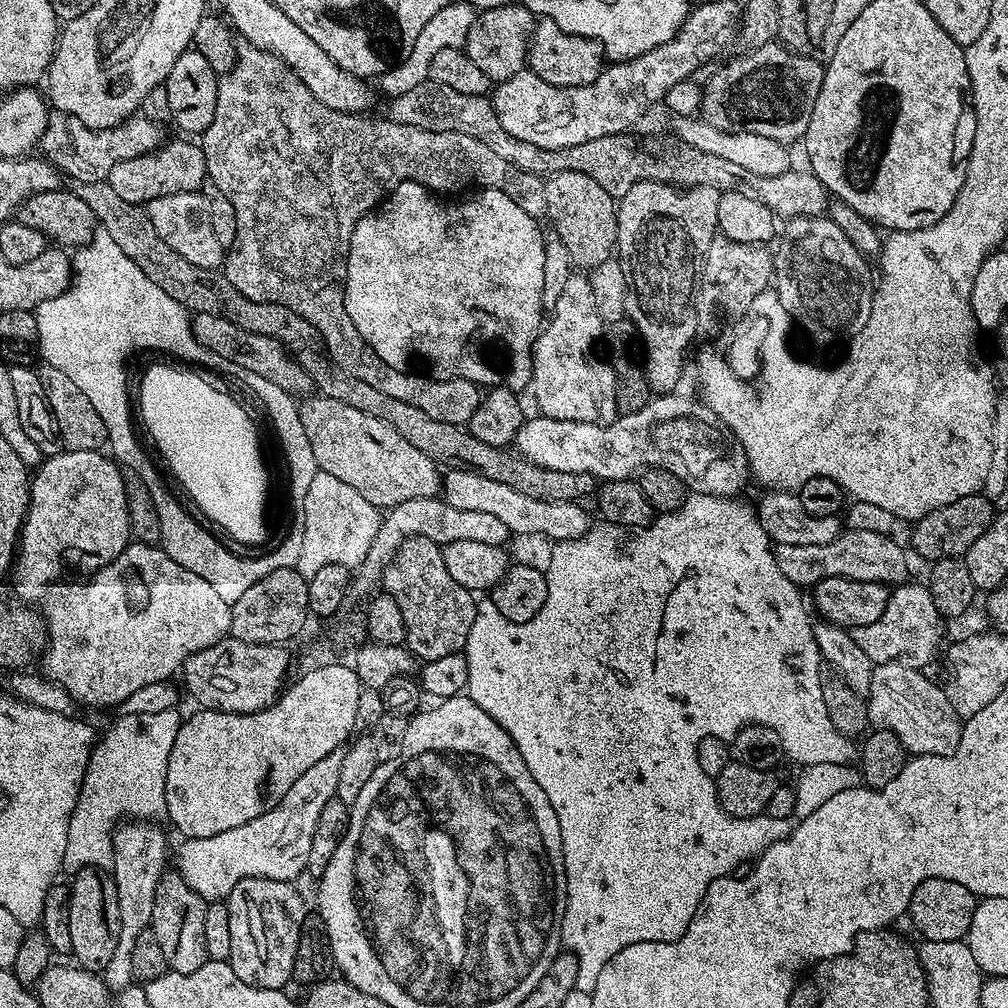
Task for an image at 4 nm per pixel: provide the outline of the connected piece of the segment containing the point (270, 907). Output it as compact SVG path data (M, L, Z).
M251 876L230 890L226 901L230 914L230 954L226 963L232 967L234 974L238 974L238 978L242 978L242 982L259 988L283 989L284 983L292 980L294 954L298 954L298 938L306 915L304 900L296 886L286 880Z

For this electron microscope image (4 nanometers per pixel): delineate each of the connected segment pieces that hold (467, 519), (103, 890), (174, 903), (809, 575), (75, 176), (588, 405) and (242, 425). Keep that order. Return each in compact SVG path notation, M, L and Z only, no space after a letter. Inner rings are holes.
M439 495L410 498L410 502L398 502L398 506L387 509L383 513L378 534L374 534L374 542L370 542L370 550L366 550L366 558L354 572L354 588L360 592L368 592L384 579L386 565L395 556L404 540L412 536L430 538L441 546L450 542L486 542L486 546L504 546L510 539L506 522L494 518L494 514L485 514L482 510L460 510L458 506L450 506Z
M86 867L70 880L70 946L75 963L88 972L103 973L118 946L118 894L111 875L99 867Z
M175 870L165 871L158 882L158 890L154 894L154 914L151 930L154 938L158 938L162 955L166 957L169 969L178 974L194 974L198 966L208 960L206 950L206 910L208 904Z
M844 530L832 542L822 542L822 546L776 544L774 551L778 570L797 586L814 586L828 576L895 586L909 579L908 560L892 539L891 535L873 534L867 530Z
M49 111L45 132L39 140L39 151L69 181L102 182L108 179L110 170L126 158L138 158L153 152L162 143L161 125L147 120L143 114L133 114L115 128L88 128L78 118L65 112Z
M584 274L569 275L566 287L558 302L550 310L546 323L541 327L540 337L532 345L532 382L530 393L543 415L570 422L609 424L616 419L616 375L607 359L596 357L596 339L601 339L606 325L598 314L591 279Z
M152 364L144 372L144 377L140 380L140 408L138 404L138 416L144 419L144 424L148 427L148 432L152 435L152 440L156 443L158 451L164 455L164 460L168 463L170 471L176 475L176 480L188 491L188 496L225 532L225 537L233 536L240 544L260 544L268 536L268 468L264 465L264 452L260 449L260 436L256 433L256 424L248 417L248 412L232 396L227 396L220 388L215 388L208 380L203 380L199 376L199 371L189 370L184 366L171 368L168 364Z

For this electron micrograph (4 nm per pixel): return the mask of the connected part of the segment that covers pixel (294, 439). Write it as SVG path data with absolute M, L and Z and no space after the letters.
M96 231L87 244L75 249L70 268L75 276L68 289L37 304L34 309L38 326L38 352L44 355L43 363L70 374L78 390L90 398L90 406L98 410L98 418L102 418L102 426L106 426L106 448L116 463L124 468L132 468L134 474L146 482L146 490L150 490L150 498L154 498L154 510L158 510L159 547L170 558L174 558L178 566L186 566L186 570L198 574L198 578L206 578L206 582L210 582L210 586L214 586L217 594L228 604L238 602L238 598L242 598L242 594L246 594L254 582L266 578L266 574L279 568L295 568L298 553L302 550L303 515L296 514L288 537L273 552L265 556L235 556L224 549L223 539L215 540L180 505L179 498L168 489L155 462L148 457L147 450L136 437L136 428L132 425L134 408L128 405L128 372L124 369L124 363L135 348L157 348L160 352L177 356L180 359L177 361L192 366L205 364L216 372L224 371L237 376L264 403L272 419L272 428L280 439L280 448L288 463L292 500L296 506L300 506L303 505L306 490L310 482L314 482L314 474L318 469L314 462L314 450L310 450L310 438L306 438L306 430L302 430L297 397L282 390L282 386L274 386L274 382L266 382L266 378L258 374L250 374L250 370L242 366L234 366L234 362L222 358L222 354L206 350L206 346L194 338L188 309L174 302L174 298L170 298L162 286L155 284L137 264L130 262L130 258L122 254L110 234Z

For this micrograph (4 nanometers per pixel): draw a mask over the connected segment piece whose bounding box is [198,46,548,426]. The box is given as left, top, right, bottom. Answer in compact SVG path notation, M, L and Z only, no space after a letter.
M244 46L239 49L235 66L218 83L218 98L214 106L214 122L199 137L198 143L206 158L206 170L208 171L208 180L215 191L222 193L226 198L230 198L230 206L234 206L234 214L238 222L236 231L236 241L232 247L227 249L222 265L222 275L228 279L230 286L238 290L246 298L254 302L270 302L271 304L286 304L290 308L296 309L301 316L310 322L310 326L316 328L316 333L323 340L325 349L332 361L342 370L346 370L358 382L367 382L369 386L374 386L374 390L382 390L382 394L390 394L390 398L398 398L398 402L410 402L410 406L418 406L418 410L423 410L430 418L438 418L438 422L450 422L451 424L467 425L468 419L476 413L482 399L481 385L470 382L469 380L438 380L427 374L413 374L411 371L400 372L394 366L386 366L378 354L374 354L372 347L354 330L354 322L350 322L350 314L346 310L344 301L344 279L346 278L346 266L348 265L348 251L350 250L350 238L354 234L354 226L361 220L364 215L372 211L383 201L389 192L393 192L397 186L407 180L416 180L423 184L429 192L437 194L448 194L444 192L460 192L463 188L472 188L468 190L483 190L493 188L502 190L526 214L537 218L543 217L548 211L546 206L546 190L544 189L544 180L535 176L532 172L523 172L518 170L518 166L510 166L510 162L505 162L486 142L478 142L470 134L458 134L457 132L431 132L430 130L418 130L418 126L409 124L398 124L393 120L381 118L381 120L371 120L368 114L353 114L350 112L339 112L330 110L306 86L293 72L283 64L277 56L272 56L269 52L263 52L260 48Z

